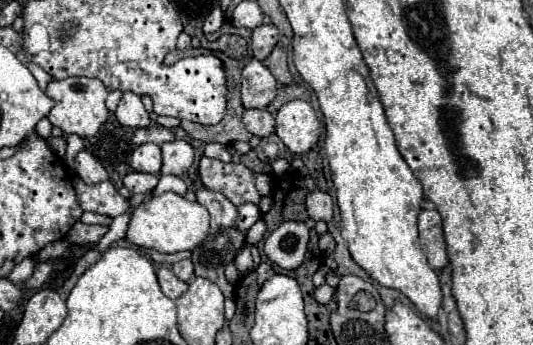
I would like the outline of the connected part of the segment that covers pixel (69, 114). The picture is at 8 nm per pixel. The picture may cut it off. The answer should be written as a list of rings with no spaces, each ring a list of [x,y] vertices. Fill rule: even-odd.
[[[67,77],[63,81],[51,81],[45,91],[53,101],[55,107],[49,111],[47,119],[59,127],[65,135],[79,135],[79,137],[91,137],[99,131],[99,127],[107,121],[107,107],[105,107],[105,97],[107,97],[107,87],[99,79],[89,79],[89,77]]]

